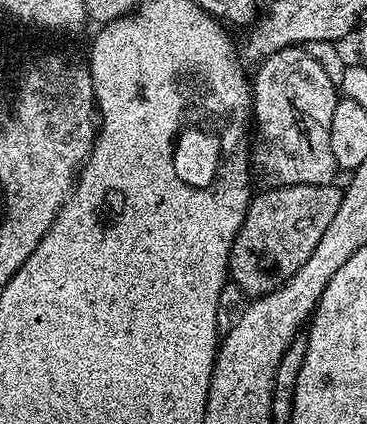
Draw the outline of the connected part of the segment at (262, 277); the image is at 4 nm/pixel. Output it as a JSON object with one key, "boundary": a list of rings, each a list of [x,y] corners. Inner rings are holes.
{"boundary":[[[296,184],[267,189],[267,194],[255,193],[230,249],[229,281],[250,294],[246,296],[251,299],[285,286],[291,276],[304,268],[304,260],[320,244],[320,236],[328,232],[328,224],[332,224],[342,199],[342,190],[336,187]]]}

